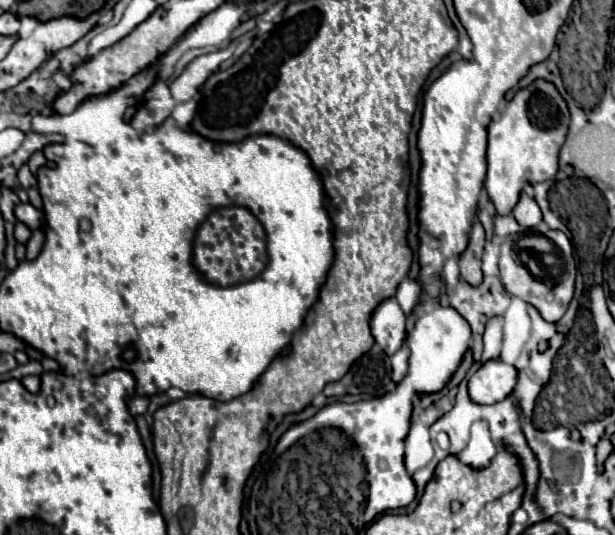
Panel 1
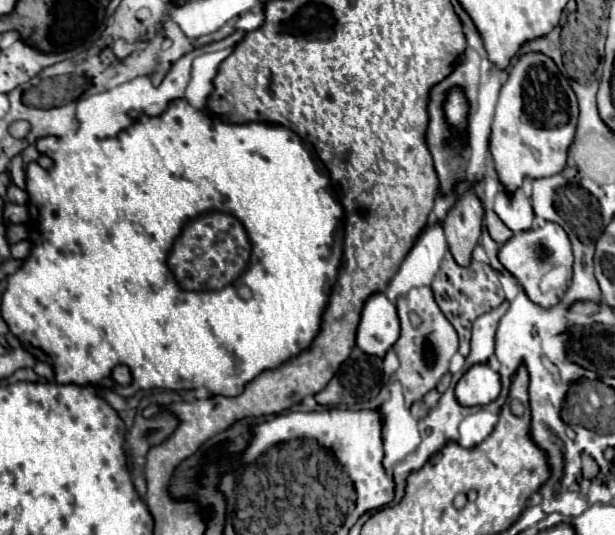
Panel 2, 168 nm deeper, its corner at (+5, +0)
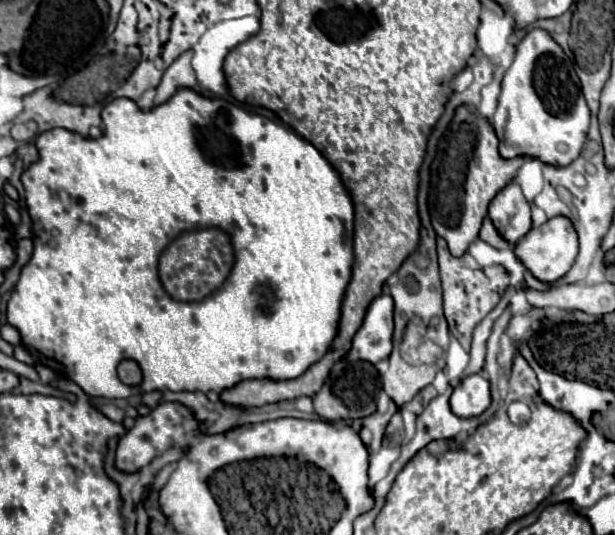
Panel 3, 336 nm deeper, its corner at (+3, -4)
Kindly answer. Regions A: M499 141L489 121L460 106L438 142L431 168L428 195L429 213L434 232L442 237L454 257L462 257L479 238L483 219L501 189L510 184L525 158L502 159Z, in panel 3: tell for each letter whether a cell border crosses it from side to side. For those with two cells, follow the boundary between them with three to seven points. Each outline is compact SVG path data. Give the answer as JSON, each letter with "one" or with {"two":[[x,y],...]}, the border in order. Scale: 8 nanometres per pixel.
{"A":"one"}

